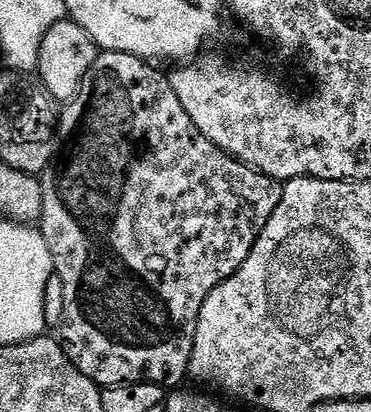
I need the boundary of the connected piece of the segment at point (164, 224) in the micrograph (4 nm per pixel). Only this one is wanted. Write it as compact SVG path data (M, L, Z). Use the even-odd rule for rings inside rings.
M102 52L95 59L95 63L91 63L91 67L87 71L87 75L83 79L83 83L79 87L79 91L73 97L72 101L64 106L65 109L60 110L59 120L57 121L58 138L63 139L59 148L53 154L53 162L46 167L44 173L40 174L41 191L43 193L43 209L41 211L41 219L39 228L43 239L47 243L47 247L51 251L51 259L53 260L53 271L56 280L61 280L61 333L60 340L65 346L65 354L69 356L69 361L83 375L87 375L87 379L91 379L99 387L107 385L130 385L131 383L155 383L172 387L177 385L181 380L186 380L189 372L189 360L191 359L191 351L193 350L193 340L195 339L195 331L199 323L199 311L203 307L203 303L207 299L207 295L211 295L211 291L215 291L215 287L219 287L227 279L231 279L239 271L239 267L243 267L243 263L247 259L247 255L251 255L251 251L255 247L255 243L259 239L259 235L263 231L263 227L267 227L267 219L271 219L271 215L275 211L275 207L279 207L279 199L283 188L282 182L274 181L271 177L265 177L262 173L256 173L255 170L249 169L242 161L236 161L234 157L228 157L223 150L215 147L215 143L211 143L197 130L195 123L191 123L191 115L187 115L187 111L183 111L183 103L179 103L179 99L175 95L175 91L169 86L169 78L163 72L160 73L146 58L136 57L135 55L127 55L126 53L110 53Z

